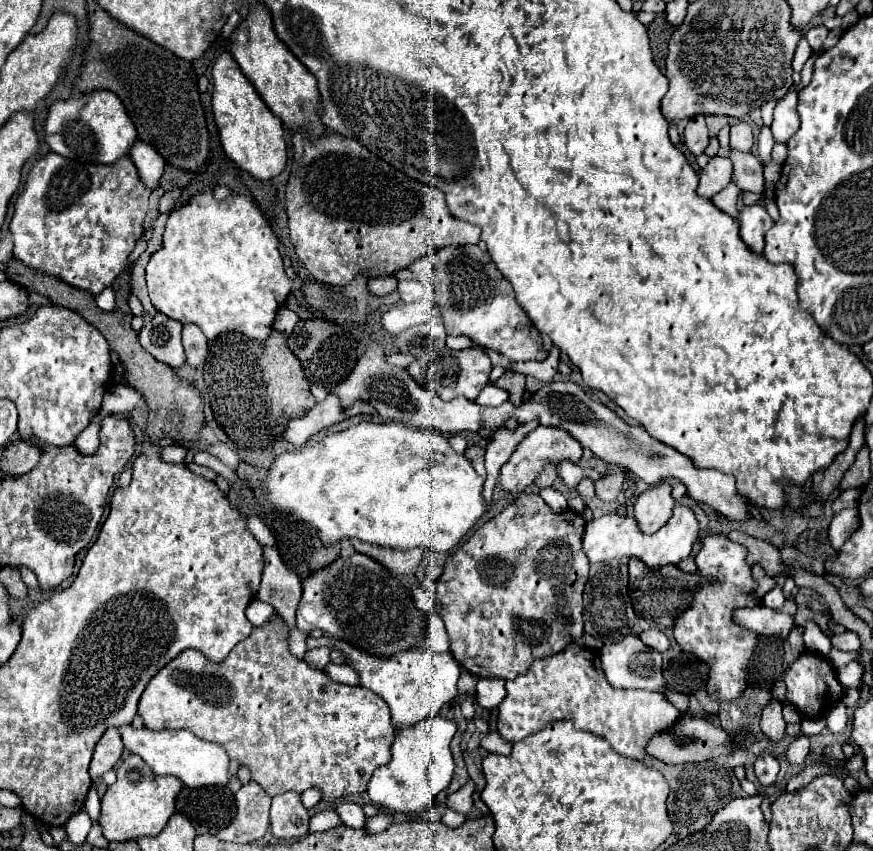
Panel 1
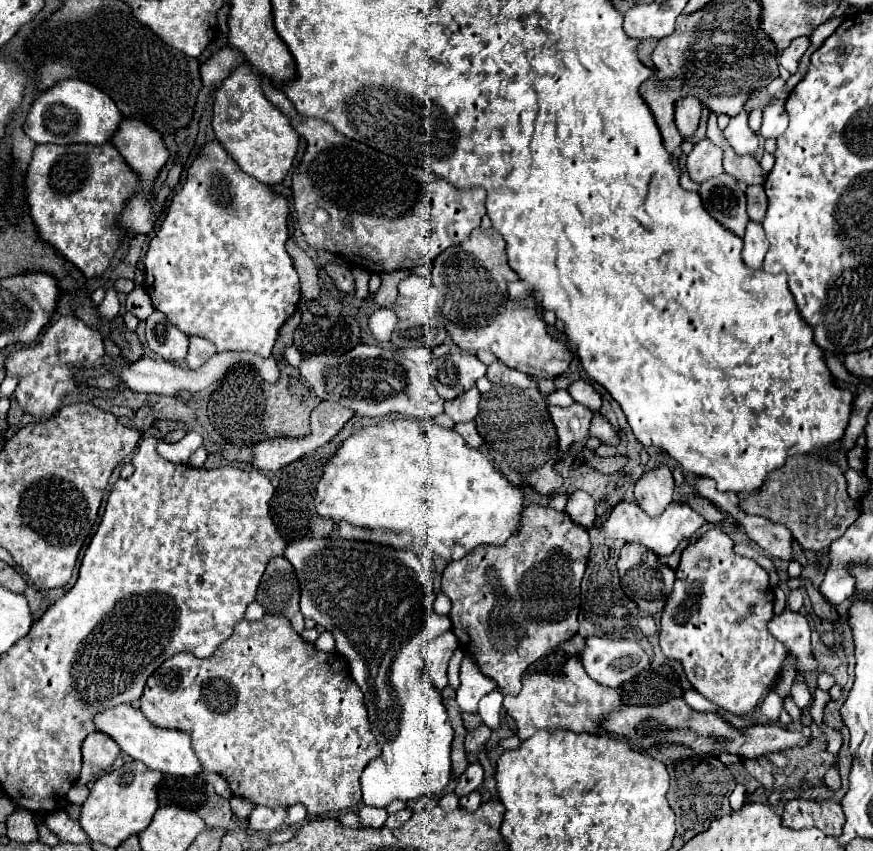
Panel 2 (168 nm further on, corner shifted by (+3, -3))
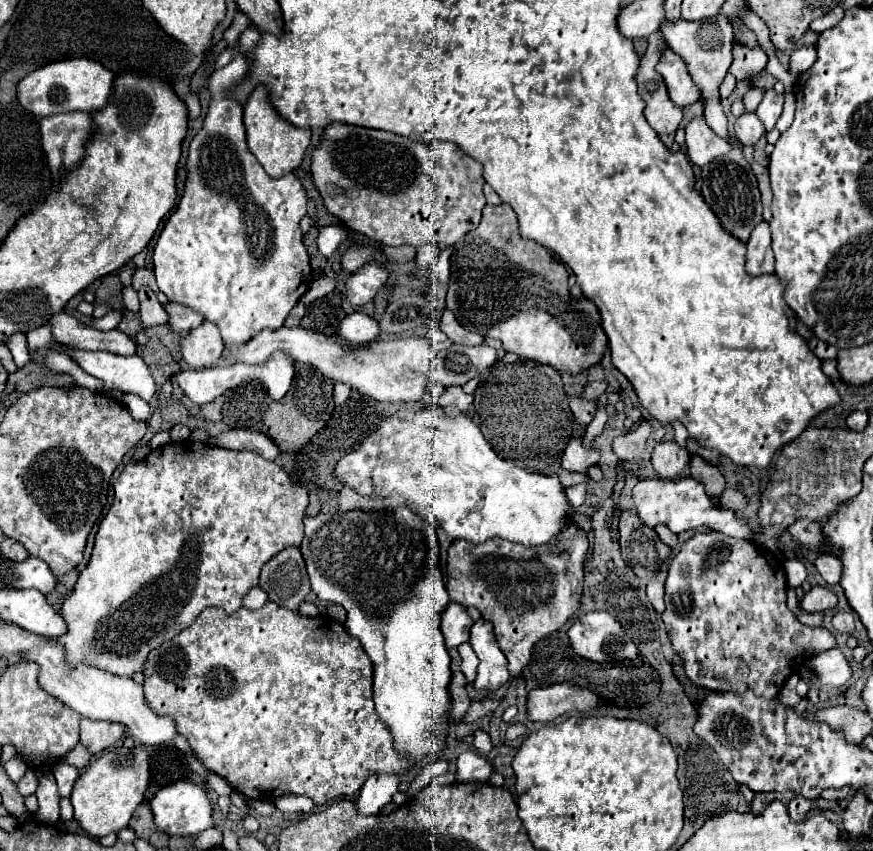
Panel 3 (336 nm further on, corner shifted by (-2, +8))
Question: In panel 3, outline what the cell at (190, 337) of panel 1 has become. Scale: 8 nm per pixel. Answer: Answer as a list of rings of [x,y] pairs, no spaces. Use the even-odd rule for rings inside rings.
[[[204,321],[198,329],[186,333],[180,341],[182,349],[182,359],[192,367],[192,369],[204,369],[220,363],[220,353],[224,349],[220,329]]]

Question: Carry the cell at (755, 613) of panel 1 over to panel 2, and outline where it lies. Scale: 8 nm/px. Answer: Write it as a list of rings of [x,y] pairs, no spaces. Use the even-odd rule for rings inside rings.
[[[785,610],[769,620],[767,628],[779,642],[785,644],[787,652],[797,658],[797,672],[811,678],[811,674],[817,672],[817,660],[811,650],[811,630],[807,618],[799,612]]]

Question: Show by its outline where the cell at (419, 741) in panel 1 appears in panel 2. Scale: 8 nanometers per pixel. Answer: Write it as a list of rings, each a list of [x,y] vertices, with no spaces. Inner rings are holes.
[[[301,538],[291,542],[283,556],[297,570],[301,586],[301,614],[333,634],[337,652],[349,660],[351,676],[365,694],[373,734],[379,744],[383,744],[381,756],[367,764],[361,774],[363,802],[367,806],[385,808],[391,800],[411,802],[423,796],[441,794],[451,778],[449,754],[453,728],[445,706],[441,704],[441,694],[437,694],[437,690],[429,684],[429,678],[425,678],[425,662],[419,650],[429,640],[445,634],[451,628],[451,622],[447,616],[439,616],[433,610],[433,582],[419,556],[411,550],[393,550],[387,546],[343,538]]]

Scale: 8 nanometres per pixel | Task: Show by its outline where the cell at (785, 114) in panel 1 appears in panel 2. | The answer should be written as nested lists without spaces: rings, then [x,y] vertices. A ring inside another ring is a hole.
[[[767,106],[763,110],[763,124],[759,134],[763,138],[779,138],[789,124],[789,116],[785,112],[785,106]]]

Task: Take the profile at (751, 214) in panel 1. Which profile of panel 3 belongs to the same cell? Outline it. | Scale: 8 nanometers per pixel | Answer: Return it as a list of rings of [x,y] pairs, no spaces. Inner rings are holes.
[[[762,221],[750,235],[750,241],[746,243],[748,255],[746,255],[746,273],[752,277],[774,273],[774,251],[770,245],[770,229],[768,223]]]

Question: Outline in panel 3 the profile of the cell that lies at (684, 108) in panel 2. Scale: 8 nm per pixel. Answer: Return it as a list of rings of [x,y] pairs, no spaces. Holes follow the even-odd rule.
[[[668,45],[662,49],[656,69],[664,77],[668,95],[678,107],[688,107],[700,99],[700,89],[694,85],[686,63]]]

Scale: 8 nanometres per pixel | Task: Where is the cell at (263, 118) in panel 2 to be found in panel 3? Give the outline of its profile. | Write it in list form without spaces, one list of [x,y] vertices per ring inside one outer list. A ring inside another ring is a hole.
[[[262,87],[254,89],[254,93],[248,97],[248,101],[244,105],[244,125],[246,125],[248,147],[258,157],[258,161],[262,163],[262,167],[266,169],[266,173],[270,177],[274,177],[274,179],[284,177],[286,173],[294,171],[302,163],[304,153],[310,145],[310,129],[306,129],[306,127],[300,129],[300,127],[288,123],[286,119],[278,117],[276,109],[268,101],[266,89],[262,89]]]

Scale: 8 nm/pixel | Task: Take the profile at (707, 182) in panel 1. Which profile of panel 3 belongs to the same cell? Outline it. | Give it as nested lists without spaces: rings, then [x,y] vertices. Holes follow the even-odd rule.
[[[702,117],[692,119],[686,125],[686,147],[688,147],[688,159],[702,167],[706,163],[710,163],[712,159],[726,155],[732,147],[726,139],[718,137]]]

